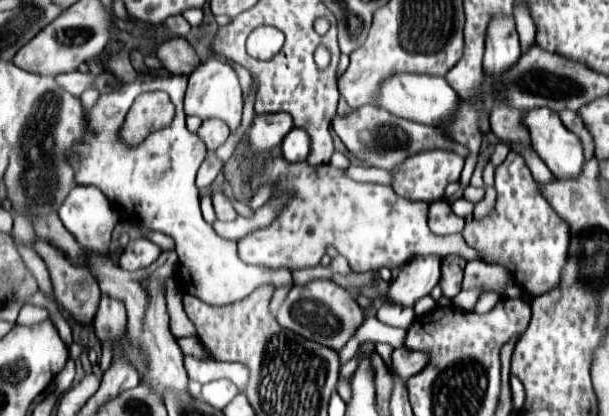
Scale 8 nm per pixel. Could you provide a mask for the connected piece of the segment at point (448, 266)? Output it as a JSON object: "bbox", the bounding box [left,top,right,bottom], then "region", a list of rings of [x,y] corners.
{"bbox":[441,256,467,298],"region":[[[445,256],[441,264],[441,288],[443,296],[453,298],[461,290],[461,278],[463,278],[463,268],[467,260],[461,256]]]}

